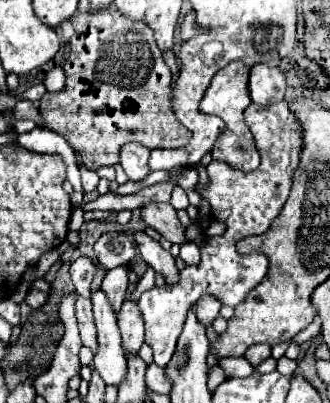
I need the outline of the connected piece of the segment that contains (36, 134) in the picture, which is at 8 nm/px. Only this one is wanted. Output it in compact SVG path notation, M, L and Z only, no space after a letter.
M35 127L29 133L23 133L17 137L17 141L29 149L29 151L37 151L37 153L57 153L63 157L63 163L67 167L67 181L75 187L75 191L83 191L81 189L81 177L79 177L79 169L77 169L77 155L75 151L71 151L71 145L67 143L67 139L63 139L59 133L49 131L49 129L41 129Z

